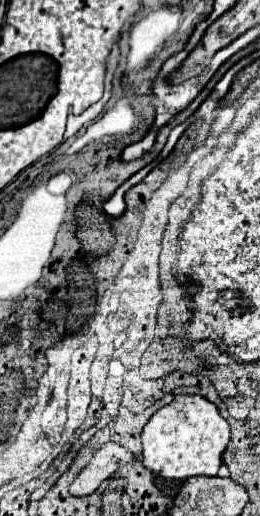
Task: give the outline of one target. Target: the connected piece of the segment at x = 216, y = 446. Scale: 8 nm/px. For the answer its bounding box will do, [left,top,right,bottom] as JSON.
[141,396,229,480]

